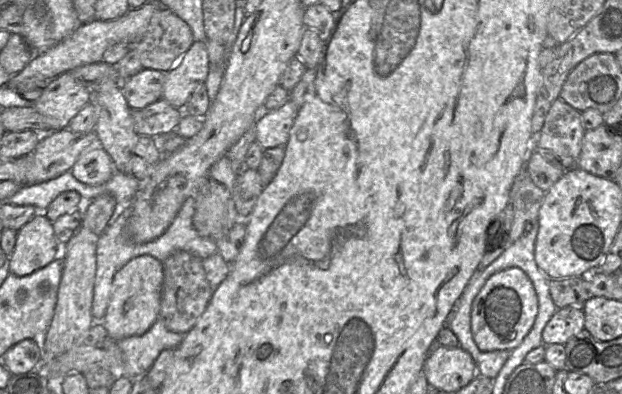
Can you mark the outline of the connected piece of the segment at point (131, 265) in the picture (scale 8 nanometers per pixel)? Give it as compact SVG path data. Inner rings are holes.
M151 255L130 260L115 274L108 308L102 319L111 339L118 342L126 337L140 336L151 328L159 317L163 279L163 263Z

